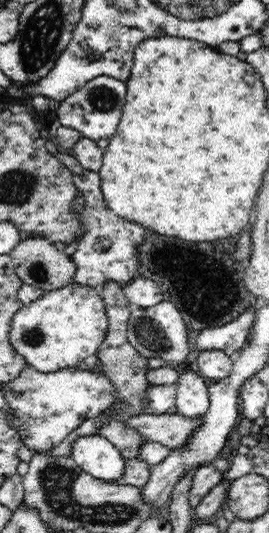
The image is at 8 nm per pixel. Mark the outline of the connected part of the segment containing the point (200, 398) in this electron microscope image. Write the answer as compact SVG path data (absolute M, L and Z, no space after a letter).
M184 371L176 380L177 413L187 417L203 417L210 400L205 377L194 371Z

